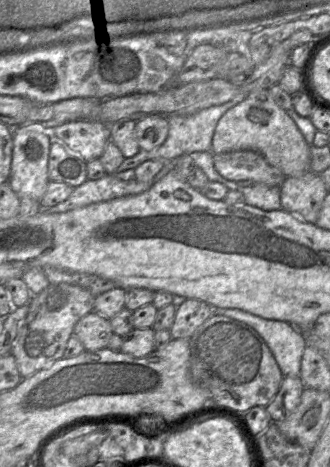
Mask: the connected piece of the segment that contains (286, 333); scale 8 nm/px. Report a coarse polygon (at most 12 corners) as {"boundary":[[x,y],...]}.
{"boundary":[[215,308],[251,326],[284,377],[300,377],[307,346],[301,330],[240,309]]}

